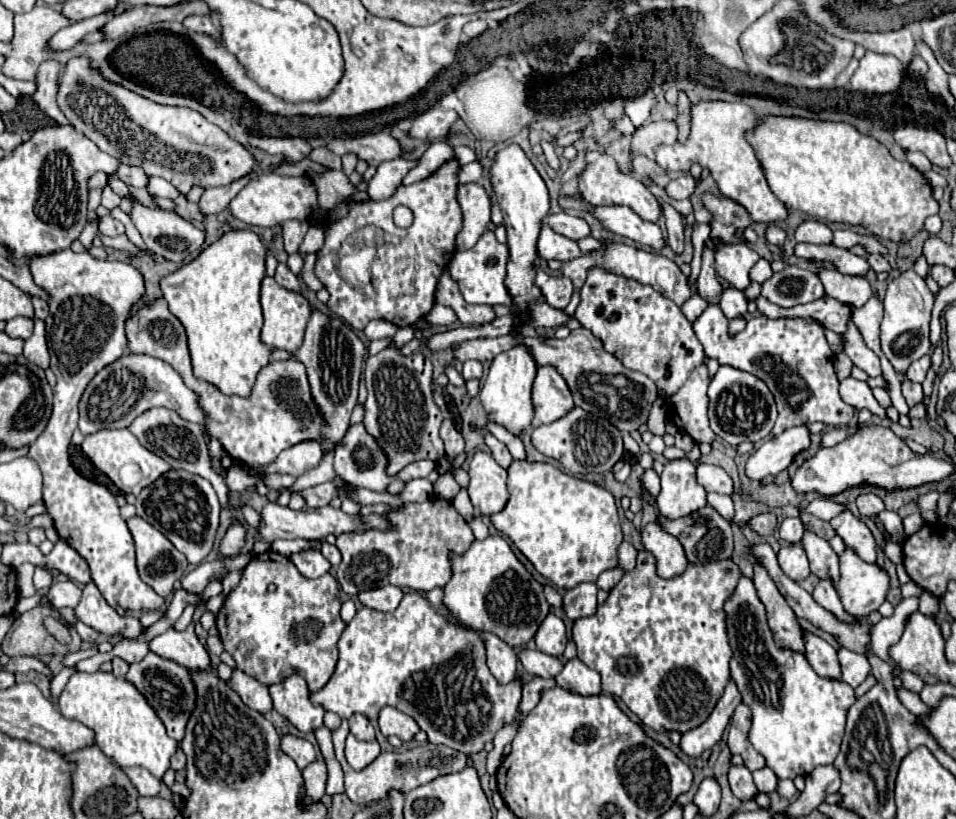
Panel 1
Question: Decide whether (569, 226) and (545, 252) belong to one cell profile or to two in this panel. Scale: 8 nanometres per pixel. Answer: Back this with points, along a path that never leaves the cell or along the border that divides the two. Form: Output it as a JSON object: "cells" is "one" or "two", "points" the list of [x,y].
{"cells":"two","points":[[542,225],[548,225],[555,233],[559,233],[559,235],[577,242]]}

